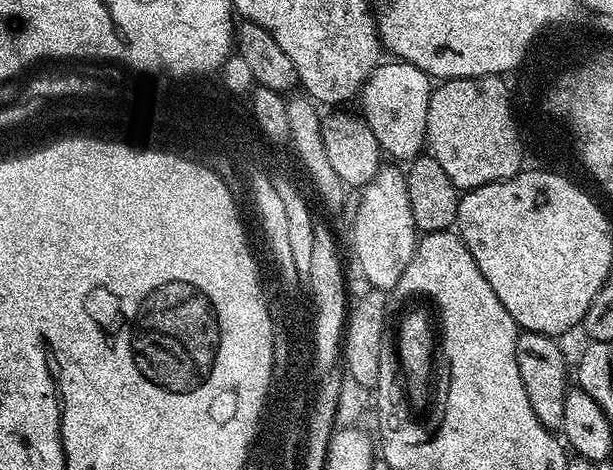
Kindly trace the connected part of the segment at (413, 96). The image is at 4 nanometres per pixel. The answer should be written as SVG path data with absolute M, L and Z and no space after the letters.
M382 62L369 75L369 81L359 93L360 111L369 124L371 133L386 157L411 162L422 155L426 147L427 106L431 91L431 78L423 70L404 62Z

